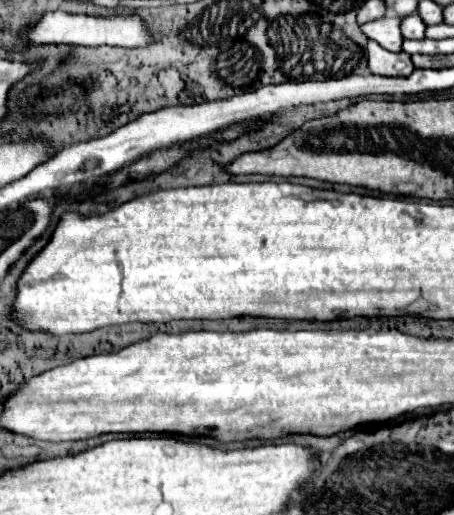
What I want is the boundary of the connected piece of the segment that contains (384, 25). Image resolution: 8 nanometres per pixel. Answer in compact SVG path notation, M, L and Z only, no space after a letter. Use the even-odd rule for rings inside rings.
M384 16L374 22L362 24L362 32L370 38L376 40L382 48L390 52L400 52L402 50L402 32L400 32L400 18L398 16Z

